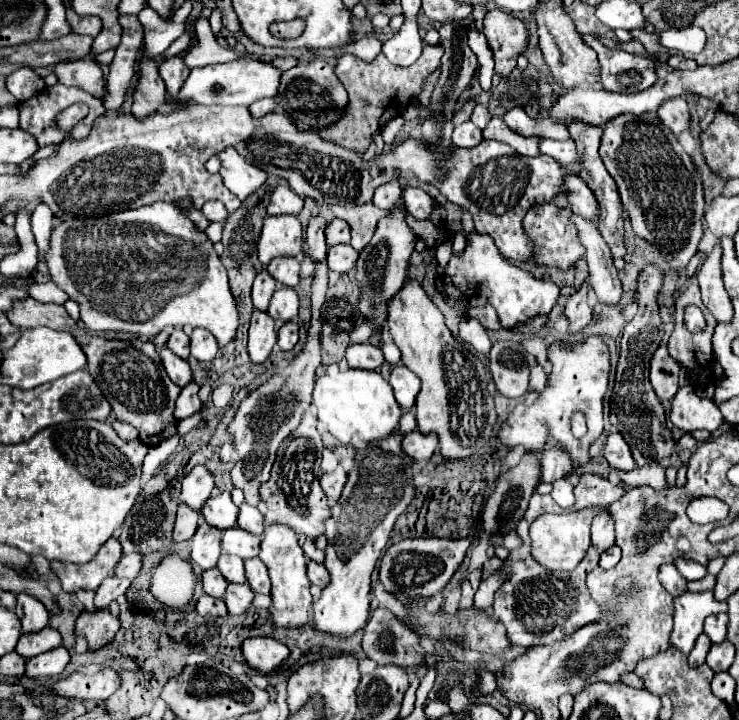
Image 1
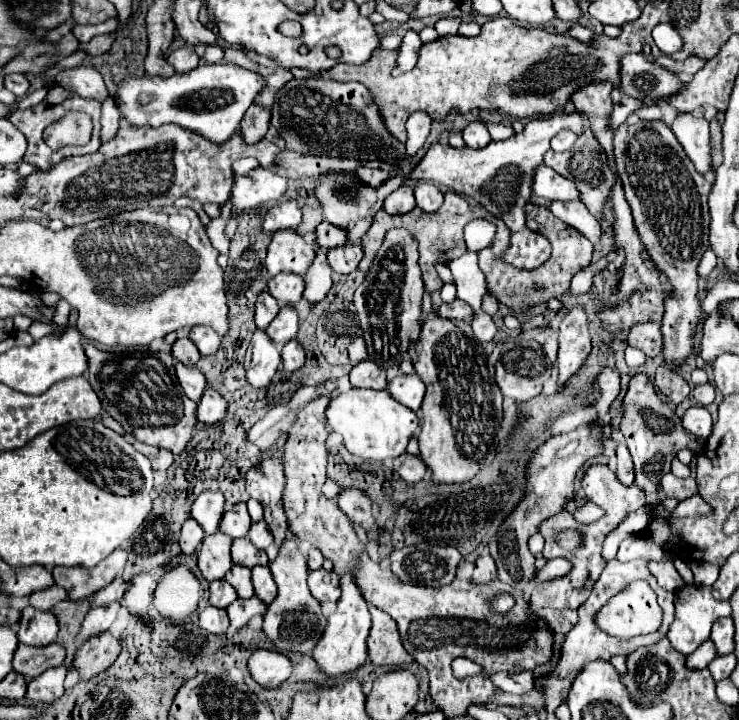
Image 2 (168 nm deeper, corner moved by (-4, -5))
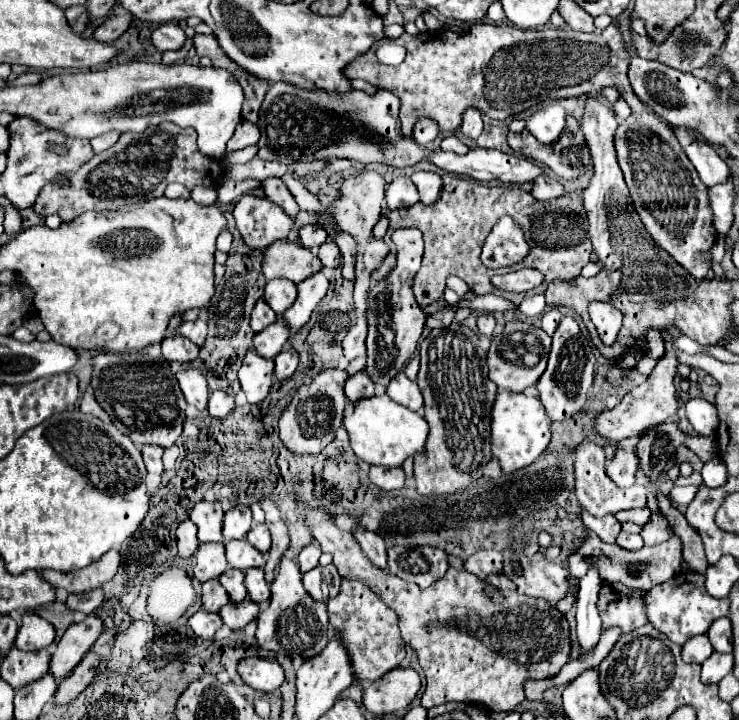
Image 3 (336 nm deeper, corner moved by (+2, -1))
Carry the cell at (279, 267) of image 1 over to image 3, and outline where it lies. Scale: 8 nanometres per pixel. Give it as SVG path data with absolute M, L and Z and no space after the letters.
M276 279L276 281L268 281L266 283L266 293L264 299L266 303L278 313L282 315L296 299L296 285L288 279Z

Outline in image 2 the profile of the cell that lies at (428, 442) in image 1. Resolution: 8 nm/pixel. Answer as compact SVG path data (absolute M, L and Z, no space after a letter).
M402 453L402 457L396 457L394 459L394 469L410 485L422 481L426 477L426 471L428 471L422 457L420 455L410 455L410 453Z

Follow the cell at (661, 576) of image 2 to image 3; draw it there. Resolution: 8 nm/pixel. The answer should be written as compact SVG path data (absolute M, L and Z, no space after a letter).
M586 531L582 545L576 547L574 555L570 557L568 571L572 577L584 577L588 573L588 567L596 569L600 573L600 579L606 583L622 583L628 589L640 589L640 591L650 591L654 585L660 585L668 579L672 579L680 571L682 563L682 545L678 537L670 537L668 541L654 545L654 547L642 547L638 551L628 551L618 547L616 543L604 543L598 539L596 533Z

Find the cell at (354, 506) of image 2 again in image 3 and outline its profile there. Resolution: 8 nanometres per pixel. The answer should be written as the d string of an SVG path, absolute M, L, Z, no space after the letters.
M354 527L354 537L358 539L362 551L366 553L366 557L380 569L386 569L388 563L386 563L386 545L382 541L382 537L378 533L368 533L364 531L362 527Z

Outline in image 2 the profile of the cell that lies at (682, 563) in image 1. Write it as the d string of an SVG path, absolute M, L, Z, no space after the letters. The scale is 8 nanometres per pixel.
M626 537L626 541L622 541L620 549L618 549L618 561L630 561L636 557L644 557L644 559L654 559L660 561L665 558L665 552L662 547L650 543L648 539L642 537Z

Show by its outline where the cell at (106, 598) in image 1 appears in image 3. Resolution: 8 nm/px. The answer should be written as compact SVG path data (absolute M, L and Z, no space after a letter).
M88 615L86 623L70 625L50 655L50 673L56 681L62 681L82 661L88 649L102 633L102 621L96 615Z

